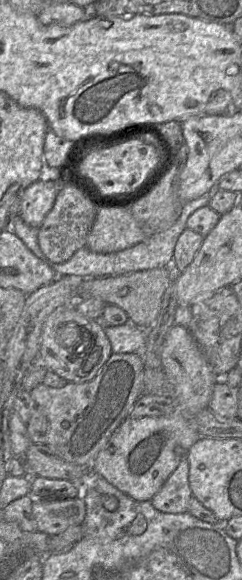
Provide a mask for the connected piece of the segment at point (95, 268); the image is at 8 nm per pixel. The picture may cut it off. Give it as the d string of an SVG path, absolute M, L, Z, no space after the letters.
M204 194L195 200L185 203L181 215L169 229L151 237L147 237L144 241L122 251L101 254L93 252L85 246L76 251L73 256L64 263L48 264L58 274L58 276L78 275L83 276L84 278L119 276L137 271L170 267L173 261L176 242L181 233L187 228L186 223L189 216L197 209L209 206L210 200L210 194Z

